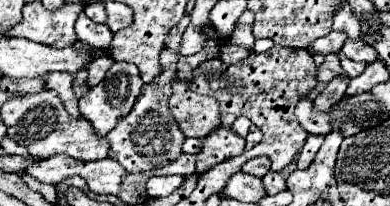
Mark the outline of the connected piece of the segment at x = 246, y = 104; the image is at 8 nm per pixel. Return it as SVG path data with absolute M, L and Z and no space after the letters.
M273 46L265 54L251 54L233 66L225 64L221 58L207 60L193 72L189 88L193 88L193 92L209 94L219 102L221 122L225 126L231 126L237 116L247 116L263 132L263 138L255 148L243 152L243 158L251 160L255 156L267 156L271 160L271 172L281 172L293 162L309 136L295 118L295 106L301 96L307 96L315 88L315 84L315 62L309 52L303 48Z

